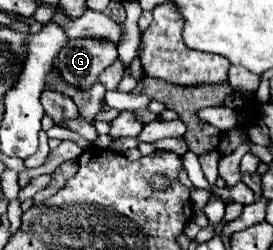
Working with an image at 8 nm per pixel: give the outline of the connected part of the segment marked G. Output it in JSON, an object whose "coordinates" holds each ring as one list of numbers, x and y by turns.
{"coordinates":[[68,40,58,54,58,72,66,82,78,88,90,88,94,82,98,82,98,74,116,58,116,46,110,40]]}

